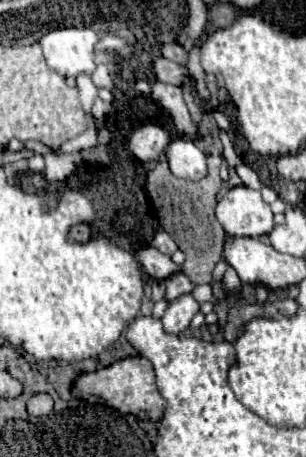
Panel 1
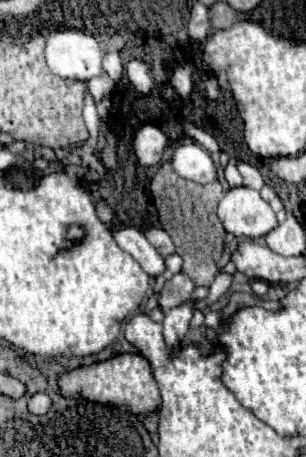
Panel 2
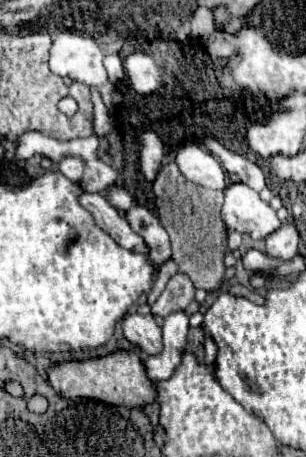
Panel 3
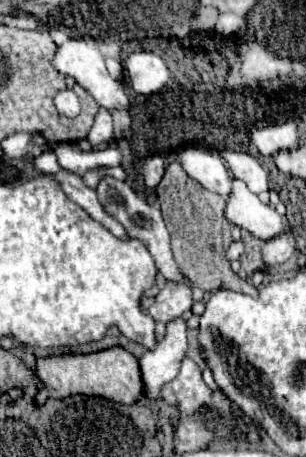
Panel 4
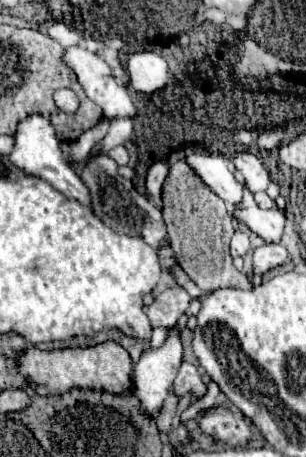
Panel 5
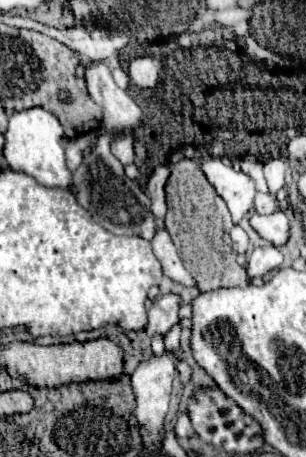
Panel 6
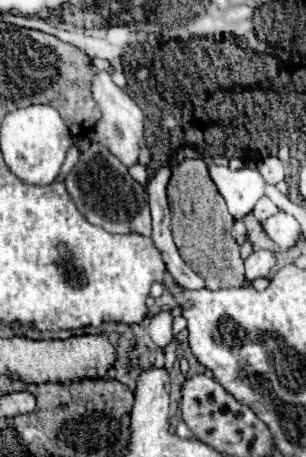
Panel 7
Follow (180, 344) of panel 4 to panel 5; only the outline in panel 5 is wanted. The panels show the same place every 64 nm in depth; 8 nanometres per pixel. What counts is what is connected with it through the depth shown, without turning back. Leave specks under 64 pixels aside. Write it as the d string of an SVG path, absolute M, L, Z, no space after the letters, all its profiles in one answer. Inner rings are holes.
M172 326L166 342L160 348L150 348L144 358L140 358L140 364L134 366L134 394L148 414L158 412L168 398L168 388L180 370L182 354L182 334Z

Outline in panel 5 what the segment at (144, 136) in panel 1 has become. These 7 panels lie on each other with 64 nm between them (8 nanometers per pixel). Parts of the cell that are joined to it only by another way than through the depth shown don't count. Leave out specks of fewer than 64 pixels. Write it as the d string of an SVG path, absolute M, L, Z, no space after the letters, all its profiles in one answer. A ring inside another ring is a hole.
M154 162L146 172L146 190L150 192L150 196L156 204L160 204L160 188L162 188L162 182L168 172L169 165L166 162Z

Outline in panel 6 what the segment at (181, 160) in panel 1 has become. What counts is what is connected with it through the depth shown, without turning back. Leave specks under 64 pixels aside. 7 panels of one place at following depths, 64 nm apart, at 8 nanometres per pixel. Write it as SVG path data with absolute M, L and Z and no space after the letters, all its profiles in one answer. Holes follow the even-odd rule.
M220 158L202 160L200 168L208 182L214 186L214 190L224 198L234 224L238 224L240 218L254 206L256 188L252 178L248 178L244 172L236 172L230 164L224 164Z

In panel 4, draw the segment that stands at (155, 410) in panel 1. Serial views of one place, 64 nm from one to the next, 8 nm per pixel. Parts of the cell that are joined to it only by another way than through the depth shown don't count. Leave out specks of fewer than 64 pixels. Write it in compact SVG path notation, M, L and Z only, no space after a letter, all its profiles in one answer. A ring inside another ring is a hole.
M114 346L94 354L68 354L68 356L52 356L40 358L36 374L44 382L44 390L48 396L68 398L74 394L100 396L120 404L134 404L144 398L144 382L138 358L128 350Z

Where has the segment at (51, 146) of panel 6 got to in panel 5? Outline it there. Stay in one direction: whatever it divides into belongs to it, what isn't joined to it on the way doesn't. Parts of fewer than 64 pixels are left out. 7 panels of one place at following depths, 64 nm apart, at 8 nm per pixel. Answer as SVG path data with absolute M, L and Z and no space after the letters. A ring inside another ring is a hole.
M28 116L26 120L22 120L18 124L18 132L14 134L14 140L16 140L16 146L10 154L10 160L26 170L28 174L32 176L38 176L42 180L48 180L58 192L62 192L66 198L74 198L76 202L80 202L82 206L90 208L92 210L92 196L90 196L90 190L88 186L82 182L82 178L78 176L78 172L74 168L70 168L64 160L62 160L62 152L60 152L60 140L56 138L56 132L52 128L52 124L42 118L42 116Z

